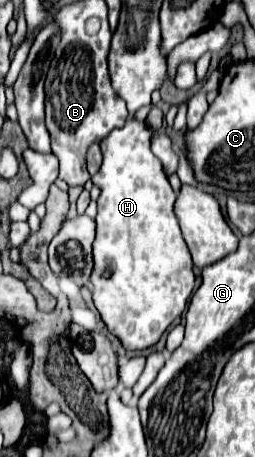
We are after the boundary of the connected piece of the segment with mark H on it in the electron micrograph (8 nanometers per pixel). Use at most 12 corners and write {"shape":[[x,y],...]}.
{"shape":[[129,114],[99,142],[95,308],[147,350],[195,288],[175,192]]}

